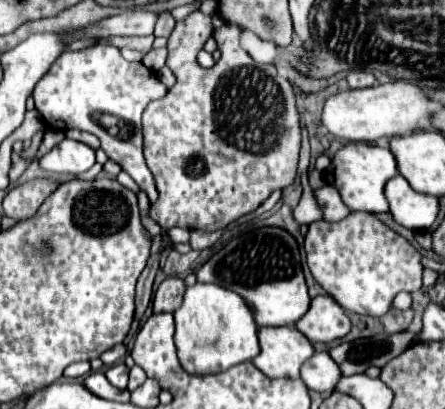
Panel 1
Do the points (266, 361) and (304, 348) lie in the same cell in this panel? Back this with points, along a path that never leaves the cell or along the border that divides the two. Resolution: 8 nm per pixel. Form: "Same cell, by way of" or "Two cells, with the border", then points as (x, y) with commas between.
Same cell, by way of (285, 351)

